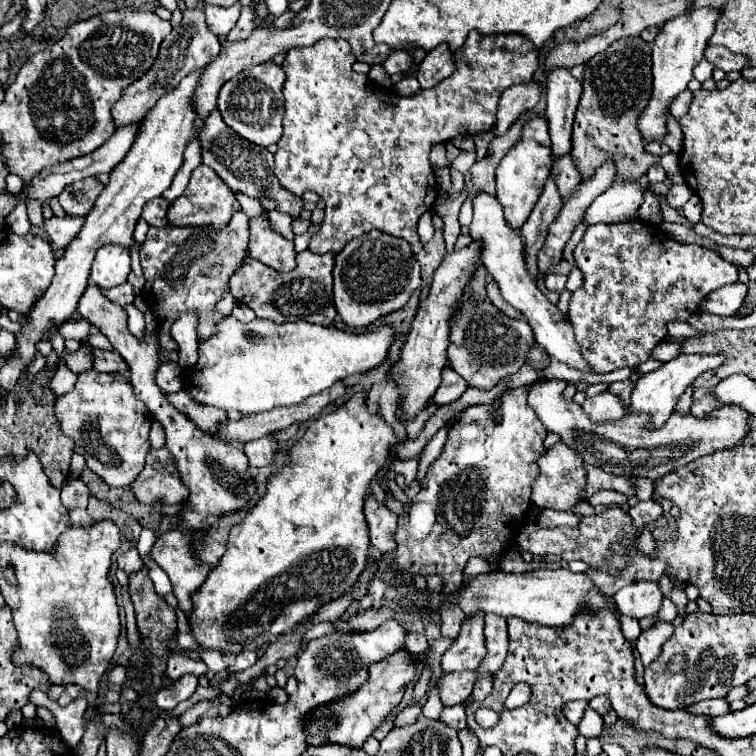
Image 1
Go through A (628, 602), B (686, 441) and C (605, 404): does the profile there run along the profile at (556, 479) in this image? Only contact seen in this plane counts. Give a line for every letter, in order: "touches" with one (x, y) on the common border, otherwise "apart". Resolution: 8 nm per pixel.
A: apart
B: touches (572, 448)
C: apart

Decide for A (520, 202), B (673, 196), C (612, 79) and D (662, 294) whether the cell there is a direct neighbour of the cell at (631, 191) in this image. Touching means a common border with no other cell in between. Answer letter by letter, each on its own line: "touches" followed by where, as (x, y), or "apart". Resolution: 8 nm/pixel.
A: apart
B: apart
C: touches (625, 182)
D: touches (612, 223)

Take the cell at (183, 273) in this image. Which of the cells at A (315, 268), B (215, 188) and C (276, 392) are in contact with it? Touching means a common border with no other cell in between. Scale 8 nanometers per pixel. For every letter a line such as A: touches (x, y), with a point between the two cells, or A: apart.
A: touches (235, 271)
B: touches (207, 226)
C: touches (214, 332)

